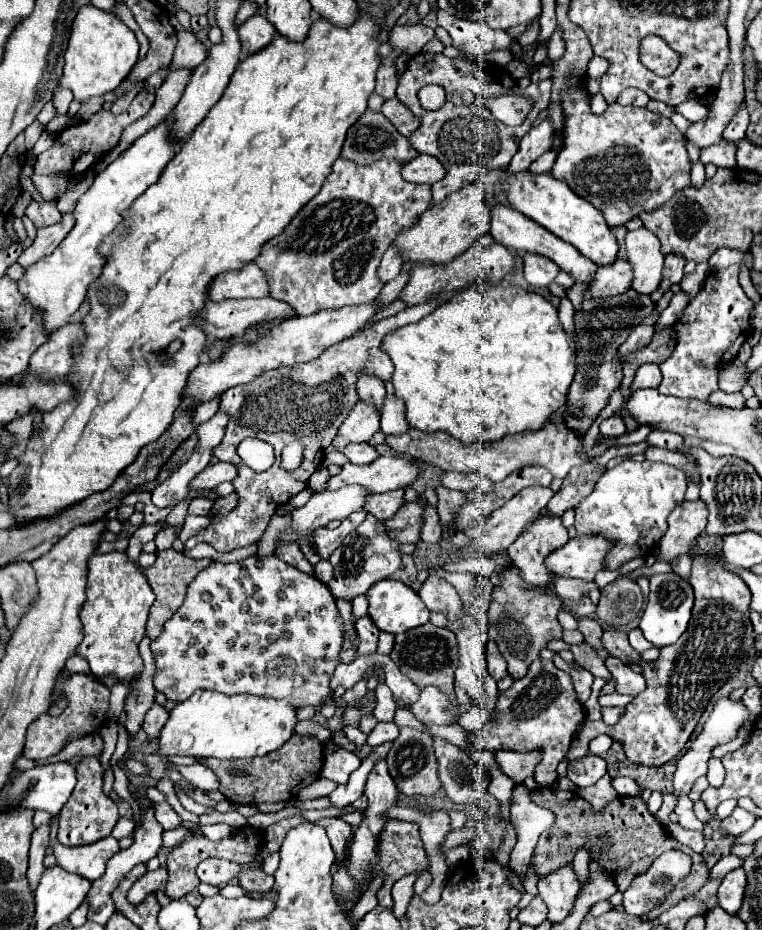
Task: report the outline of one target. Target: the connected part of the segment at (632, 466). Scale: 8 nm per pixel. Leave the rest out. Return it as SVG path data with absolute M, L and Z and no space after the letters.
M649 460L621 462L599 478L595 490L575 510L577 536L595 532L615 540L617 544L607 554L607 568L619 570L619 566L631 558L653 554L655 542L667 528L667 516L683 500L685 488L685 474L679 468Z

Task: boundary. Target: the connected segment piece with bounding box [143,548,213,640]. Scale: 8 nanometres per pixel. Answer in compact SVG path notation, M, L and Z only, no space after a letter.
M171 548L171 550L167 550L167 552L157 552L157 562L155 562L151 568L145 568L145 570L143 570L145 576L147 576L147 580L149 580L151 590L153 590L155 596L157 596L155 604L151 606L151 614L149 614L149 622L147 622L147 636L149 636L151 640L155 640L155 638L163 632L165 620L169 620L169 616L173 616L173 612L183 604L189 582L197 576L197 572L201 572L203 568L207 568L211 562L213 562L213 560L209 560L209 558L203 558L203 560L185 558L181 552L175 552L175 550Z

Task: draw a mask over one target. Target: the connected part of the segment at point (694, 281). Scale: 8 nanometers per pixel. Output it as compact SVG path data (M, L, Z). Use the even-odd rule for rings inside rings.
M697 264L697 268L691 274L685 274L685 278L681 280L681 290L689 296L689 300L701 290L701 284L705 282L709 274L709 264Z

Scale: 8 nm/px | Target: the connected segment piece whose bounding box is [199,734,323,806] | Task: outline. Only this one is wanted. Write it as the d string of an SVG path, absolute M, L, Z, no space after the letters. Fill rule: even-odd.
M295 734L287 744L283 744L277 752L271 752L263 758L249 758L249 760L199 760L207 768L215 772L219 778L219 792L233 804L247 804L255 806L261 802L281 802L287 798L295 798L301 788L309 786L319 778L321 760L323 758L323 744L313 736ZM229 768L241 768L247 776L231 776Z

